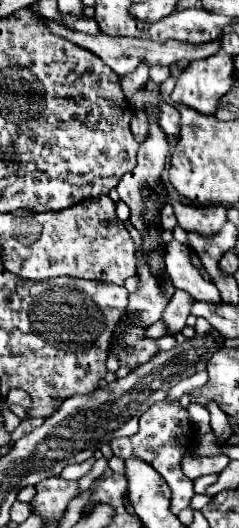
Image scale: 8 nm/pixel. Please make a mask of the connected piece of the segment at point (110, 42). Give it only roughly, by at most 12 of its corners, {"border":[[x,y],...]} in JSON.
{"border":[[49,20],[51,34],[83,46],[117,74],[141,62],[173,66],[219,52],[211,44],[81,34]]}

